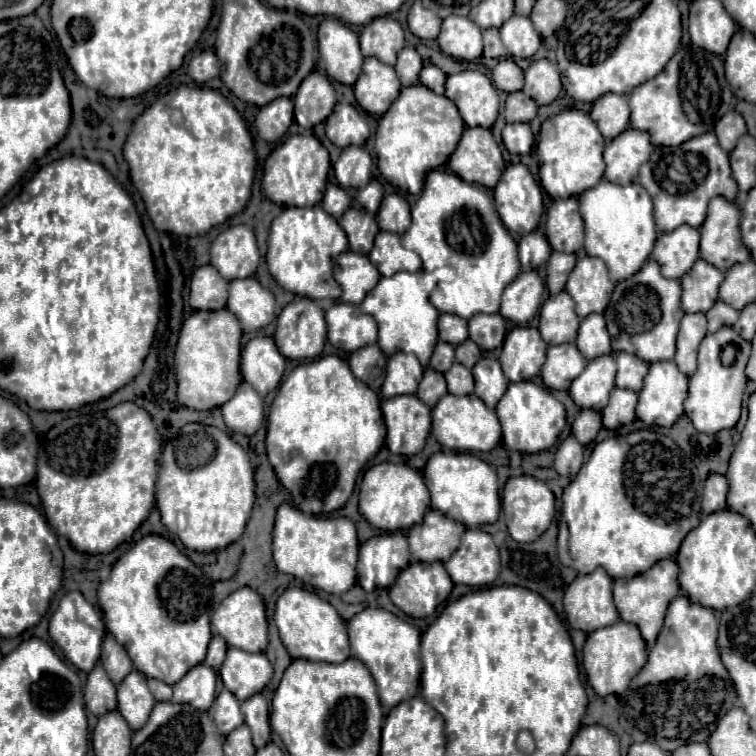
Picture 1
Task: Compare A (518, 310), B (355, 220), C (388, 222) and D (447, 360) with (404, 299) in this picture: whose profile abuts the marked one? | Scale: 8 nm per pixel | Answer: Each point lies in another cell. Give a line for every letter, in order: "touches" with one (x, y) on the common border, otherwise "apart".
A: apart
B: apart
C: apart
D: touches (430, 353)

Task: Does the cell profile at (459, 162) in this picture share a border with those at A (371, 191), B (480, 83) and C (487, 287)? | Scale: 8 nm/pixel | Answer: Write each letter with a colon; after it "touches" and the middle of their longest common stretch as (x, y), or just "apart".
A: apart
B: touches (478, 126)
C: touches (467, 181)

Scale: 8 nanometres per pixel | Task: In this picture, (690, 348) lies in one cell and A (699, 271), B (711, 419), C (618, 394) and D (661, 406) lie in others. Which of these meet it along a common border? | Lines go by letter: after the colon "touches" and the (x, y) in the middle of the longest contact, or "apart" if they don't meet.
A: touches (694, 312)
B: touches (696, 356)
C: apart
D: touches (679, 368)

